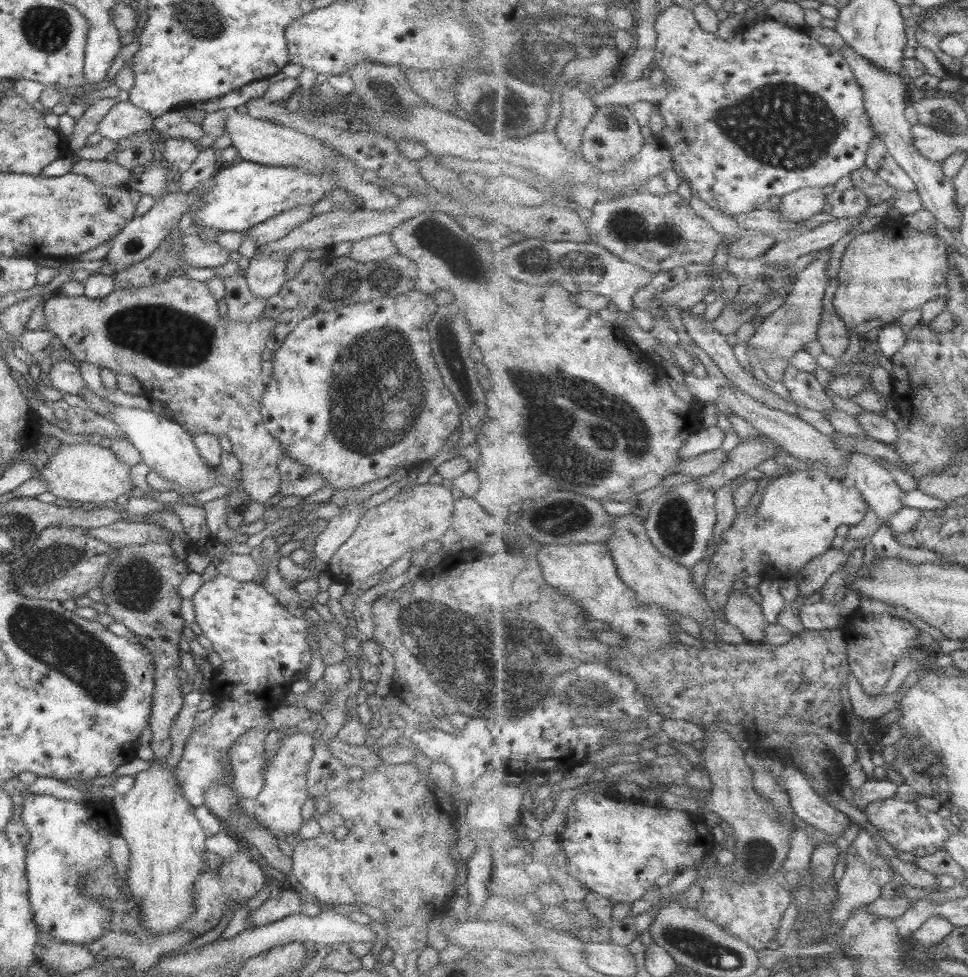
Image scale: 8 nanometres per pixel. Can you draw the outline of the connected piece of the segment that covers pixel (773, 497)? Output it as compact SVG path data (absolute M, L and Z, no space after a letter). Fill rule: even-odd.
M802 468L793 474L787 473L778 477L762 492L759 507L753 509L747 503L744 511L736 516L733 526L723 533L717 552L709 561L710 571L706 576L704 595L713 610L722 613L728 603L730 592L735 591L735 579L742 580L749 574L761 576L763 572L772 574L772 570L801 570L805 564L831 549L839 526L846 524L854 528L865 518L865 512L871 506L861 491L850 482L842 483L827 476L824 471Z

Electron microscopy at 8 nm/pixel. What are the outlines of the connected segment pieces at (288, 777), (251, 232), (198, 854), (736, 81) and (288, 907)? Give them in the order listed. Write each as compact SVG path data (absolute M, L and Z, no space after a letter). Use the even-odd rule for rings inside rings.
M296 730L284 740L284 745L277 748L271 761L266 764L267 767L263 772L264 785L254 798L252 814L272 832L273 837L283 837L291 832L297 832L304 824L299 811L308 798L306 766L313 753L311 735L304 730Z
M306 204L305 206L296 206L291 210L285 210L268 218L261 224L251 226L247 231L249 238L255 242L256 246L267 244L268 242L275 242L283 238L287 233L291 232L293 228L297 228L299 224L309 220L309 212L312 206Z
M153 759L149 760L153 763L148 769L143 772L134 774L134 785L125 793L117 793L113 798L110 799L111 810L113 810L116 824L118 827L118 834L120 834L123 840L126 841L127 848L129 850L128 857L128 869L126 871L127 875L127 887L129 887L129 892L131 892L131 897L133 897L133 902L137 905L139 913L141 913L141 925L143 929L149 933L147 936L153 937L154 935L161 935L167 933L173 933L181 923L185 923L189 919L189 915L193 913L193 883L199 879L199 875L202 873L202 868L206 867L203 863L203 851L204 842L206 841L205 835L203 835L202 827L197 823L197 819L193 815L193 806L186 802L185 797L182 792L178 789L178 784L174 782L173 769L162 769L161 763L154 763Z
M673 5L665 9L656 20L658 41L654 56L659 69L666 75L670 89L668 97L658 105L657 111L664 116L665 128L656 140L673 153L674 169L683 180L690 184L690 190L695 196L705 200L713 208L735 217L739 214L764 209L769 202L778 201L799 189L823 188L827 184L833 185L841 178L849 177L851 173L855 173L866 164L869 149L873 144L872 140L879 134L877 134L864 105L864 90L857 81L856 74L845 60L843 52L835 47L817 42L799 28L763 16L756 19L750 29L736 30L735 35L730 39L720 39L715 32L703 30L700 23L694 12L683 6Z
M283 889L277 898L269 898L247 915L245 929L263 927L277 922L291 914L301 914L302 896L296 892Z

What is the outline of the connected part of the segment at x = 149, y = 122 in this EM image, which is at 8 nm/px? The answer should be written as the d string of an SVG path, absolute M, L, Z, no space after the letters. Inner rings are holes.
M118 101L97 123L96 132L103 139L120 140L146 132L154 126L154 118L142 108L133 106L129 101Z

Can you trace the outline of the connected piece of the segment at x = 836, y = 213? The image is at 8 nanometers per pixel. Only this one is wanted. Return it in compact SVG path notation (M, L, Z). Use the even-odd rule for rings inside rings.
M855 186L844 191L832 192L827 197L827 203L824 214L831 218L859 217L871 204L865 191Z

